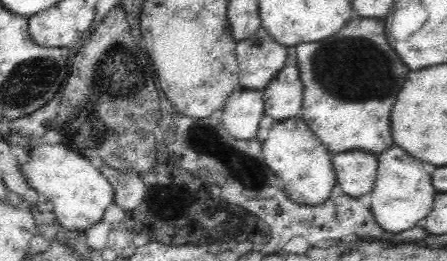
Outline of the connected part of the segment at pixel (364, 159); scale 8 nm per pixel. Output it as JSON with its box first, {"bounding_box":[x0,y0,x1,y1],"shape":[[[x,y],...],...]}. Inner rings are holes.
{"bounding_box":[332,150,378,198],"shape":[[[360,150],[335,153],[332,163],[337,184],[346,196],[358,198],[372,191],[378,169],[376,153]]]}

